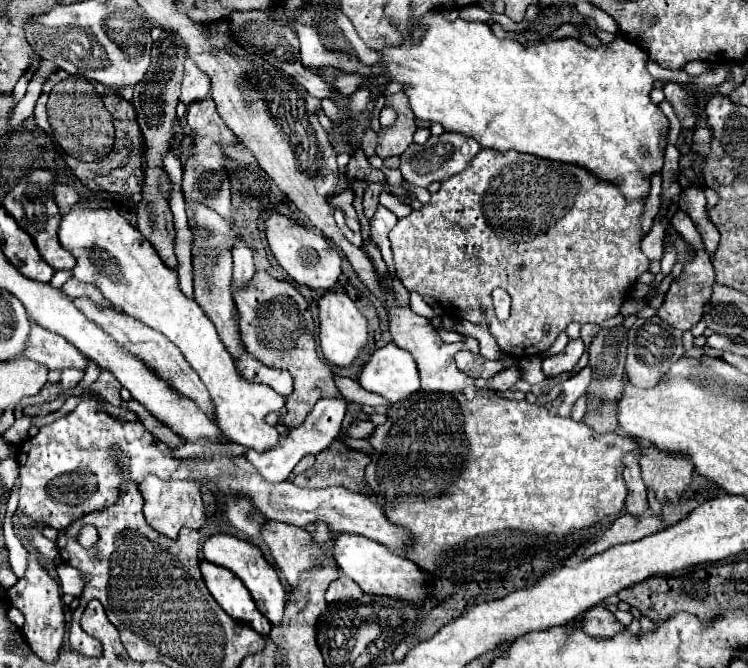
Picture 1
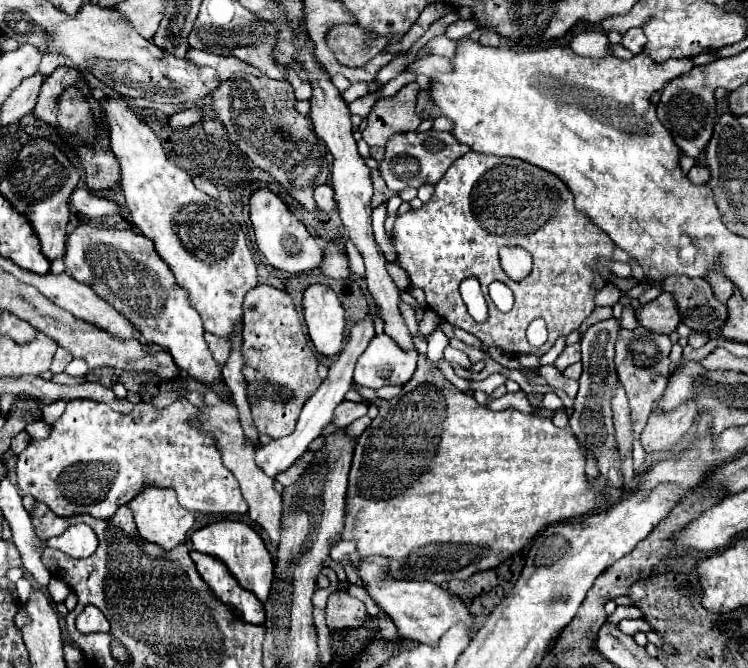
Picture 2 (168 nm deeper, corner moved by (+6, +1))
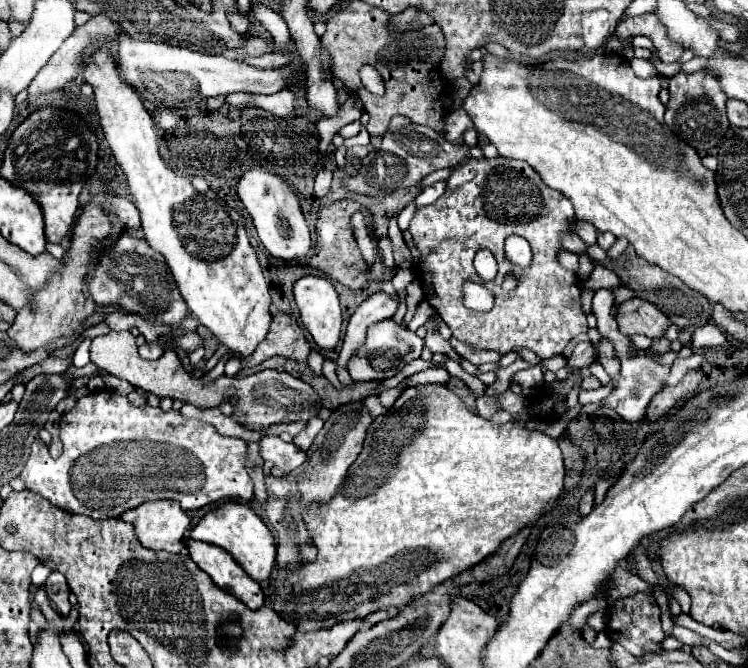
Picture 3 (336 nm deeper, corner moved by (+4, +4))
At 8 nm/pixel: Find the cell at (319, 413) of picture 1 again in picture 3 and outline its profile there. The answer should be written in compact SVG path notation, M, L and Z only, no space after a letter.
M383 290L371 294L351 316L349 326L347 326L347 336L343 342L343 350L337 358L337 366L347 366L347 360L351 358L353 350L363 344L365 340L365 330L367 326L381 322L385 318L391 318L397 312L397 300L389 294L385 294Z

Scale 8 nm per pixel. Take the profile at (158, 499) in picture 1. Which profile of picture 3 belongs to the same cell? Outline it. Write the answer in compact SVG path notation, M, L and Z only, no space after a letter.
M175 500L145 502L121 514L121 520L133 524L137 540L149 550L181 552L185 548L183 534L189 528L189 516Z

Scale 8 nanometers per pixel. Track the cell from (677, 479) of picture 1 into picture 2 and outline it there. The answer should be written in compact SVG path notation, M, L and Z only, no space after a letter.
M695 403L681 405L671 413L651 413L641 433L643 449L647 453L657 453L663 451L665 445L679 443L683 435L691 429L695 415L697 415Z

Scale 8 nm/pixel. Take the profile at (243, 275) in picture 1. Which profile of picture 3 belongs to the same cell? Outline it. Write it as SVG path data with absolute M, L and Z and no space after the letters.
M267 436L259 440L259 444L261 444L261 456L267 462L273 462L273 466L283 470L285 474L295 470L307 460L307 454L301 448L297 448L293 442L289 444L283 442L279 436Z

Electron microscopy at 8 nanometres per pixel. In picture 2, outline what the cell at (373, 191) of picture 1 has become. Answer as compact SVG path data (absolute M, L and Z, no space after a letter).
M377 169L371 171L371 179L373 179L373 187L375 187L375 193L371 197L371 207L379 207L381 203L389 201L391 193L389 193L389 187L385 185L385 181L381 181L381 175Z

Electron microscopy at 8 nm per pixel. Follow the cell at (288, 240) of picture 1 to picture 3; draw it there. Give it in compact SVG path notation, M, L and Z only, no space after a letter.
M247 170L237 182L237 196L243 202L249 216L253 218L253 226L259 234L261 244L273 256L283 260L307 256L311 248L311 234L305 216L301 212L299 198L285 180L281 180L277 174L269 174L263 170Z

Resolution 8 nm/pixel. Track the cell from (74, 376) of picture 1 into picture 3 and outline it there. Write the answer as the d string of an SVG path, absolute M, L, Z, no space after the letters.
M87 338L79 344L79 348L75 350L75 356L73 356L73 366L83 368L89 364L89 346L91 346L91 338Z

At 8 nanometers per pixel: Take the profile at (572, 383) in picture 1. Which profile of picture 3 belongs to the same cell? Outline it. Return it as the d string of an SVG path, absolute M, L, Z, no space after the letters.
M594 487L590 488L581 498L578 507L578 514L581 517L587 516L594 507Z

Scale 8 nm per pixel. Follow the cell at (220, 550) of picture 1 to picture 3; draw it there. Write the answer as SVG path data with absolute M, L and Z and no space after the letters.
M225 502L217 508L209 510L199 520L199 524L191 530L191 538L201 540L201 542L209 542L209 544L215 544L215 546L227 550L255 582L267 580L271 576L273 568L275 568L275 540L273 540L273 534L265 526L265 522L247 504Z

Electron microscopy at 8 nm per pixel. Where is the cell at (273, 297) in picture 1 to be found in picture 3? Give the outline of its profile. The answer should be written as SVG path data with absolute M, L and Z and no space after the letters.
M277 314L271 320L267 338L257 346L257 350L251 356L241 358L243 360L241 364L243 364L243 368L259 366L269 356L285 356L289 360L305 362L309 350L311 350L311 344L307 342L303 330L297 326L297 322L287 314Z

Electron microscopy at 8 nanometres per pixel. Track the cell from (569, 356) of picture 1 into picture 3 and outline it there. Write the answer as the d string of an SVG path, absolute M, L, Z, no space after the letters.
M581 342L581 344L575 346L571 358L567 360L567 370L569 370L569 368L585 368L585 366L593 364L595 360L597 360L597 358L595 358L595 348L593 348L593 344Z

